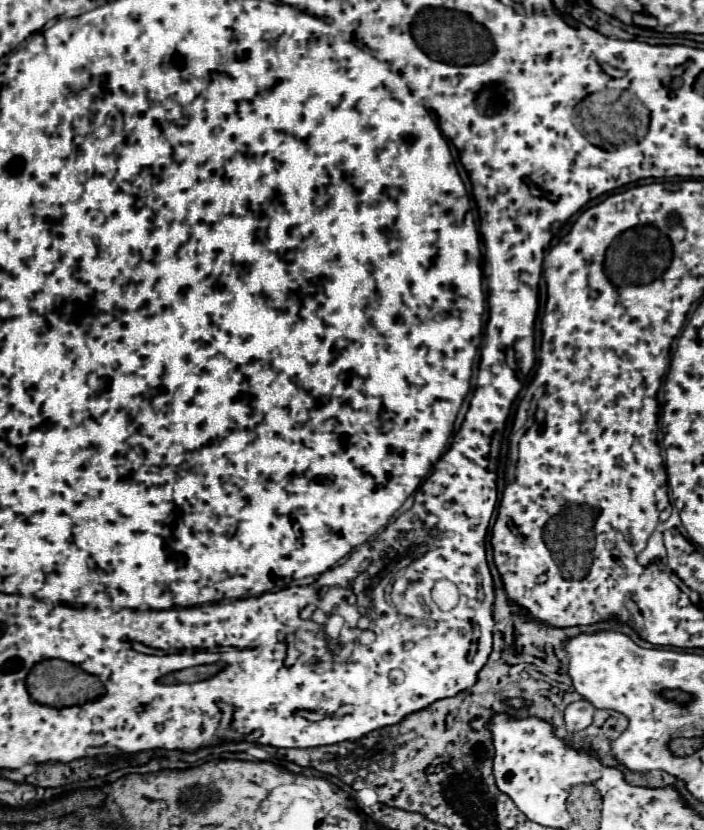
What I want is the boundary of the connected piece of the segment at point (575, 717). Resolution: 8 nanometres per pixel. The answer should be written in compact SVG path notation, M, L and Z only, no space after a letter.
M570 703L566 707L568 731L586 729L590 723L592 723L592 705L590 703Z

